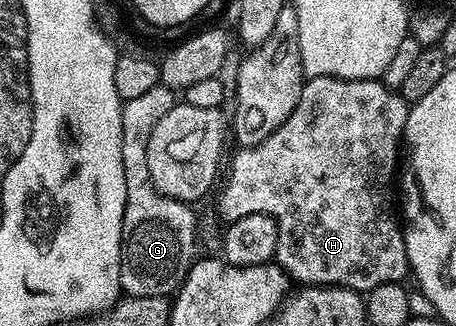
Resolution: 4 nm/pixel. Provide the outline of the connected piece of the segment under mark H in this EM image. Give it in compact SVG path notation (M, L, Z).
M328 75L308 78L297 109L289 113L289 121L269 133L261 145L236 150L219 195L222 222L229 224L251 213L272 215L279 224L274 262L294 282L296 279L296 284L348 287L350 291L366 293L377 289L377 285L403 283L411 266L397 210L397 187L391 182L397 179L395 162L401 159L408 110L402 94L379 79L338 79Z

